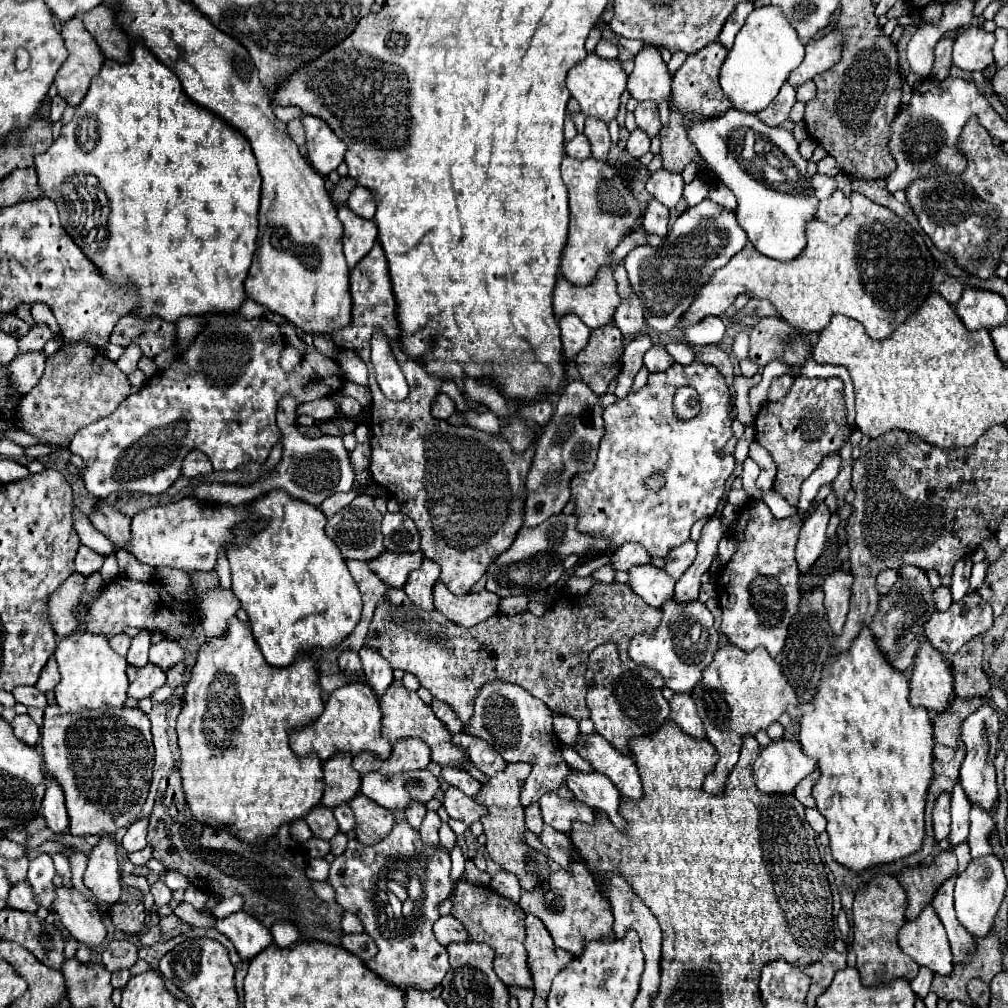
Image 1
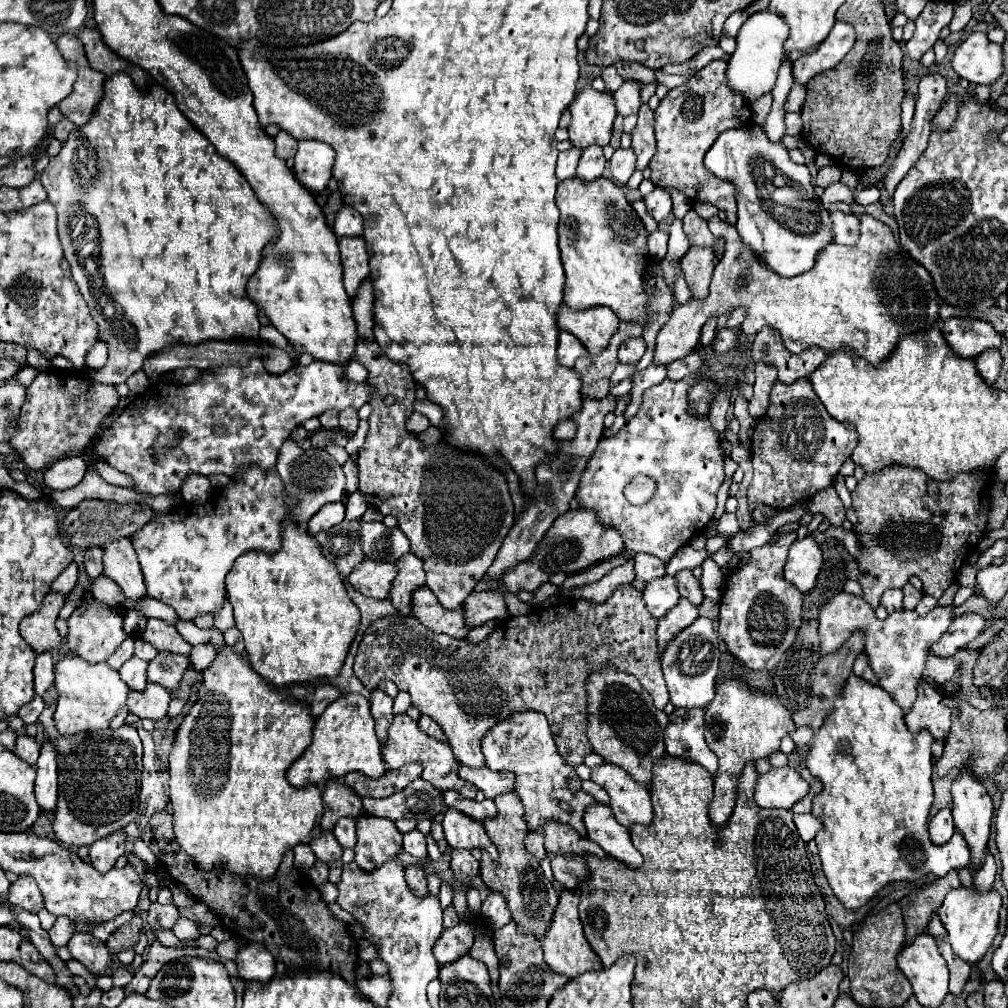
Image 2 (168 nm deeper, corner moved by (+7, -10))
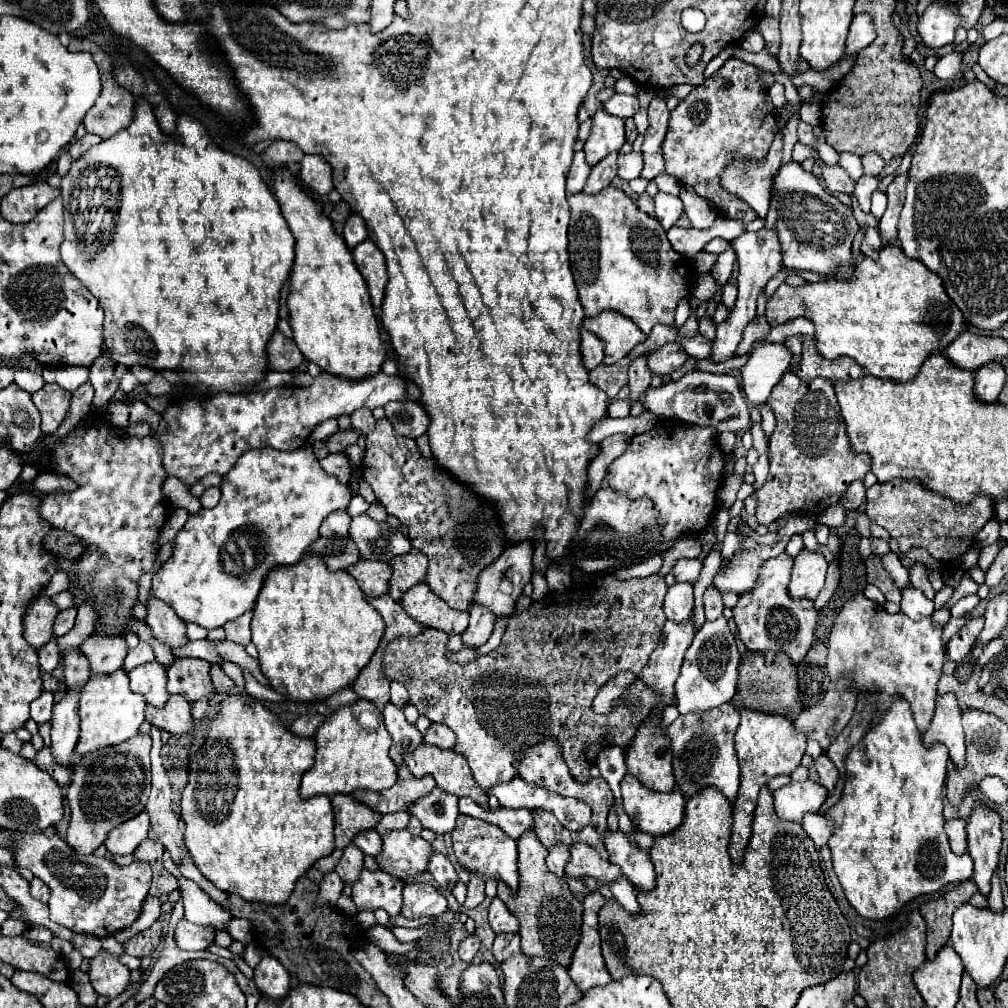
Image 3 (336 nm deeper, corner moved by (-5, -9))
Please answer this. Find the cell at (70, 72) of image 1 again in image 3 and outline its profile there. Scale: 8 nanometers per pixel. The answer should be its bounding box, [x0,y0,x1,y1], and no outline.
[68,38,134,140]

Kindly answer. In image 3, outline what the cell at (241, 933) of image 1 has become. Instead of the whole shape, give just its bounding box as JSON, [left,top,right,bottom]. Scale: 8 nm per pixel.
[254,956,290,1000]

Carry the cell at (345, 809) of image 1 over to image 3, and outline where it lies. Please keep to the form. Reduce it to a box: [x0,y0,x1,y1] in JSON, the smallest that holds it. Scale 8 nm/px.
[354,830,382,858]

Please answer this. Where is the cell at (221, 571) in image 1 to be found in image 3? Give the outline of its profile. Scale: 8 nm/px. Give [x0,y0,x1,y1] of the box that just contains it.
[224,612,252,646]

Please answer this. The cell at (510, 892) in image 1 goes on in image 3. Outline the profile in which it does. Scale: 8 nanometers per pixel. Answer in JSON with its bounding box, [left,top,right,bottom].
[490,898,518,934]

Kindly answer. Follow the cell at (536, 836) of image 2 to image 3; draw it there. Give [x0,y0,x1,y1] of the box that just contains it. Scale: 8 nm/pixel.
[546,844,570,878]

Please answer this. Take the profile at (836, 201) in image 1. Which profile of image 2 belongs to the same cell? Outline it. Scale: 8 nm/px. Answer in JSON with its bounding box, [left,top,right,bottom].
[830,211,858,245]

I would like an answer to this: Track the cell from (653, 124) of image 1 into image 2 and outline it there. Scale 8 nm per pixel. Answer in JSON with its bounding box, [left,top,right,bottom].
[632,105,656,171]

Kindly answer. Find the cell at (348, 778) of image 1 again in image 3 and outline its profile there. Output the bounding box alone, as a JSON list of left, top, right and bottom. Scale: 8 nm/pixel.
[332,794,380,848]

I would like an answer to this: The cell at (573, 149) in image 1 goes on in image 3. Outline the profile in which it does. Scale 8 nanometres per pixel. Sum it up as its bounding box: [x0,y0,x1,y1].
[566,152,590,194]

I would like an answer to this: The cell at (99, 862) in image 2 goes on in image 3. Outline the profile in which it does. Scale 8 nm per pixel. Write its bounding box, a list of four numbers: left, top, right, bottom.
[104,810,150,856]

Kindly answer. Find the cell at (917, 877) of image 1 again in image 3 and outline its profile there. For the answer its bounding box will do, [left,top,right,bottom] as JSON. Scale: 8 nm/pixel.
[920,880,978,960]

